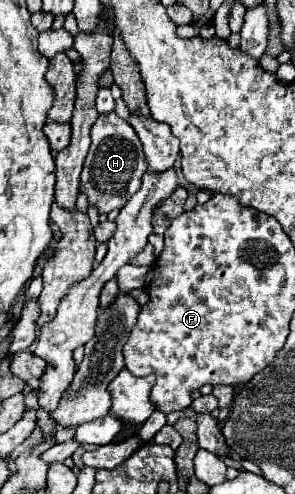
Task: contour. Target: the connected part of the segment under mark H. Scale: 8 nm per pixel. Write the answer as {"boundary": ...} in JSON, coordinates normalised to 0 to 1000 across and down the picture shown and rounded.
{"boundary":[[[390,229],[336,233],[308,261],[308,302],[275,346],[275,391],[329,419],[342,435],[410,423],[478,379],[478,358],[498,346],[498,322],[485,322],[485,294],[458,273],[458,261]]]}

